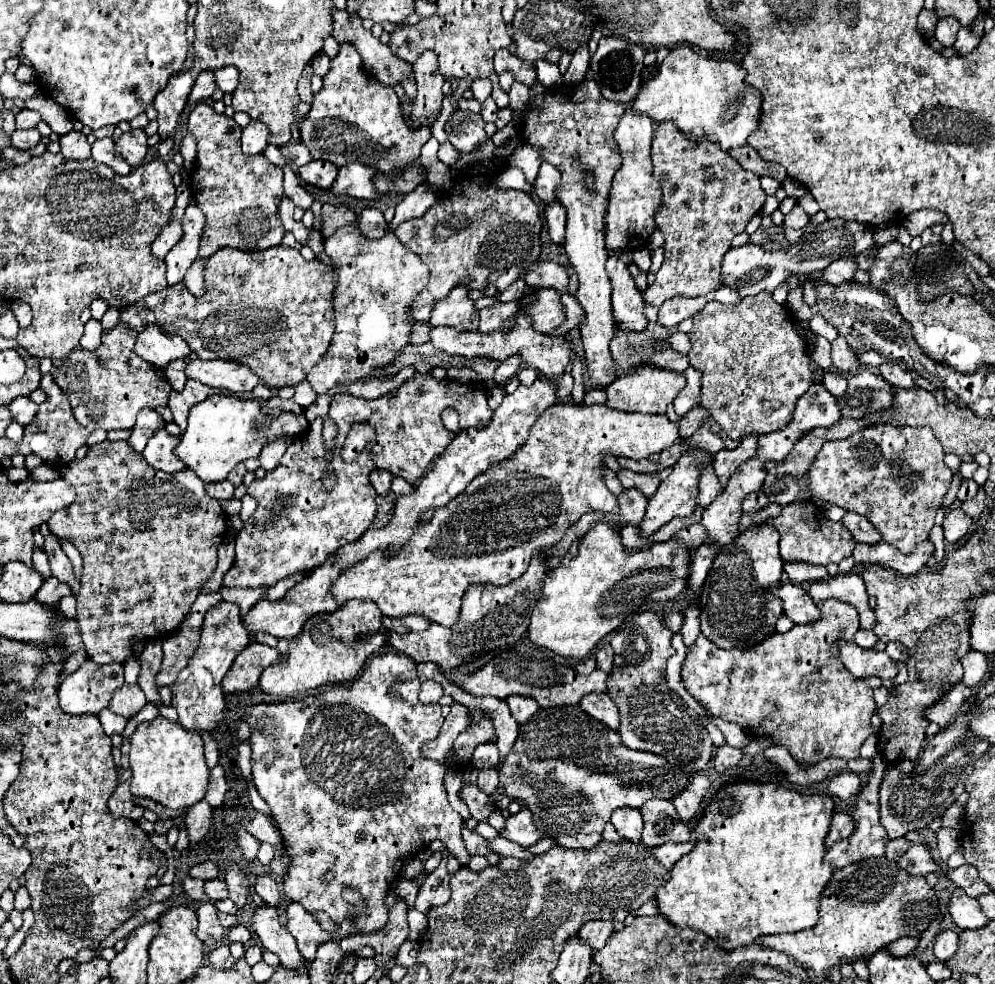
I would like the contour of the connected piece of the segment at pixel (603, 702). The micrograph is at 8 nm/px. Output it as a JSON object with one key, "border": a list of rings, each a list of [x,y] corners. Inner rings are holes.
{"border":[[[588,694],[582,698],[580,702],[582,710],[590,716],[594,716],[596,720],[604,722],[608,728],[618,732],[620,726],[620,718],[618,718],[618,708],[614,706],[614,702],[610,700],[608,694]]]}

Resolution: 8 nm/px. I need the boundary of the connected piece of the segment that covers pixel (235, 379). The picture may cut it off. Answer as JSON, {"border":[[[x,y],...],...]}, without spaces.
{"border":[[[192,360],[186,366],[186,376],[204,382],[210,388],[228,390],[232,394],[250,392],[260,382],[248,366],[228,360]]]}

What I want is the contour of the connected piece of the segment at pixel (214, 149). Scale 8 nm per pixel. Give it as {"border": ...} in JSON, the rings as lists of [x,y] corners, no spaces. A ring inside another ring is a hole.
{"border":[[[198,104],[192,112],[190,112],[190,120],[188,120],[188,132],[196,136],[198,140],[198,158],[194,164],[194,172],[192,172],[192,196],[196,200],[196,204],[200,206],[200,210],[206,216],[206,230],[200,242],[200,254],[194,260],[194,264],[190,266],[190,270],[186,272],[186,288],[190,288],[192,294],[204,294],[206,292],[206,284],[204,284],[204,268],[206,262],[210,258],[210,254],[216,254],[218,250],[230,246],[230,248],[240,248],[244,252],[255,252],[258,250],[266,250],[272,246],[278,246],[284,238],[284,226],[278,218],[278,202],[284,196],[284,186],[282,186],[282,168],[274,166],[268,158],[260,156],[246,156],[240,150],[240,134],[242,128],[234,122],[234,118],[228,118],[226,114],[216,114],[214,108],[210,104]]]}

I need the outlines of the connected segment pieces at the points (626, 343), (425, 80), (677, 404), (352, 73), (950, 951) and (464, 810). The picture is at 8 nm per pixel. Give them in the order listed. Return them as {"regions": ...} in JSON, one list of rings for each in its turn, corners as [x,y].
{"regions":[[[[652,322],[644,332],[630,334],[624,334],[616,326],[616,336],[610,342],[610,352],[618,374],[632,372],[632,368],[640,366],[642,362],[650,362],[672,372],[684,372],[690,366],[688,356],[672,350],[668,346],[668,336],[670,330],[656,330],[656,322]]],[[[422,52],[414,64],[412,64],[414,80],[418,86],[418,94],[412,100],[410,110],[402,110],[402,116],[416,124],[416,126],[432,126],[434,118],[440,114],[440,104],[442,104],[442,84],[444,78],[438,72],[436,64],[436,54],[434,52]]],[[[692,366],[684,372],[686,374],[686,388],[676,396],[674,400],[674,410],[678,416],[688,414],[692,408],[696,408],[700,404],[700,380],[702,380],[702,372],[694,370]]],[[[340,46],[338,56],[330,60],[330,70],[322,80],[322,90],[314,94],[312,108],[300,122],[300,140],[314,160],[330,160],[336,166],[356,160],[390,174],[396,166],[404,166],[420,154],[420,148],[430,138],[430,130],[406,128],[394,88],[379,83],[362,68],[360,54],[354,46]]],[[[944,930],[938,934],[936,942],[934,942],[934,956],[938,960],[950,960],[958,950],[958,934],[952,930]]],[[[461,770],[450,771],[445,778],[445,786],[447,790],[448,800],[454,810],[456,810],[463,819],[471,817],[470,811],[458,797],[459,789],[462,785],[463,773]]]]}

